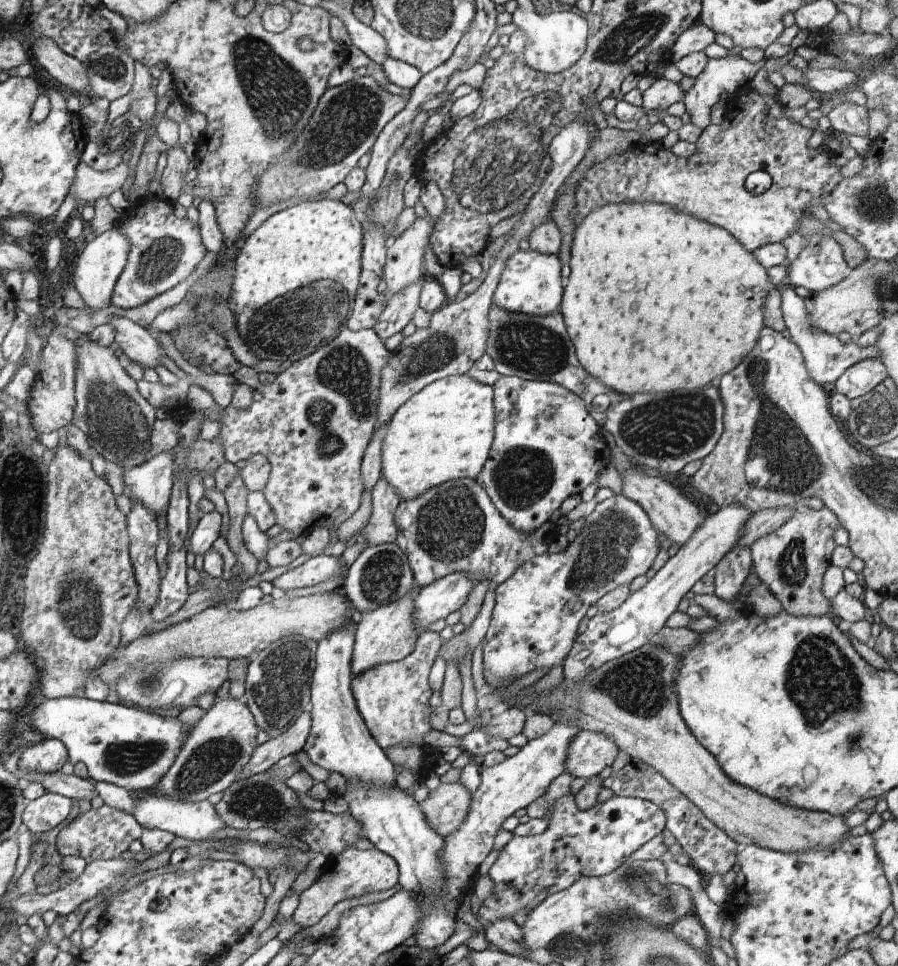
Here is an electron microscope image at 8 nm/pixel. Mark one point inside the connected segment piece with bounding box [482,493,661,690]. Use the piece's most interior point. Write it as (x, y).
(537, 610)

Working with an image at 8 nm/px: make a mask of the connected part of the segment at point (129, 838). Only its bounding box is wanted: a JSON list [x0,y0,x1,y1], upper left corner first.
[57,805,144,862]

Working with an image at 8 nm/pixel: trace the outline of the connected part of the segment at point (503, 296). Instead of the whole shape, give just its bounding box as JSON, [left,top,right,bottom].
[494,249,562,315]

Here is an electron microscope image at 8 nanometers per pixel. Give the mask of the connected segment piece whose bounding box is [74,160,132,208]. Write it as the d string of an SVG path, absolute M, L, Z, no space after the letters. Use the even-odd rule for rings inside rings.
M80 160L74 182L77 206L80 208L86 204L93 204L98 199L107 199L114 190L121 190L130 172L130 165L123 161L107 171L97 171Z

